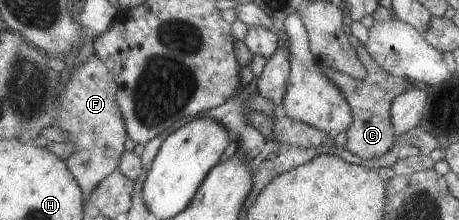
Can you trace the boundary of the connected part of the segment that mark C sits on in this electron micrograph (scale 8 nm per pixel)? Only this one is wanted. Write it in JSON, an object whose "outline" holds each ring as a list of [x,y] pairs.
{"outline":[[[365,44],[358,48],[358,55],[368,70],[367,78],[363,80],[354,79],[347,73],[332,68],[323,67],[322,71],[344,92],[354,112],[354,122],[346,130],[348,134],[346,148],[363,158],[376,159],[383,156],[394,146],[399,135],[392,124],[392,104],[394,100],[405,91],[415,88],[417,84],[407,78],[388,73],[375,62]]]}

